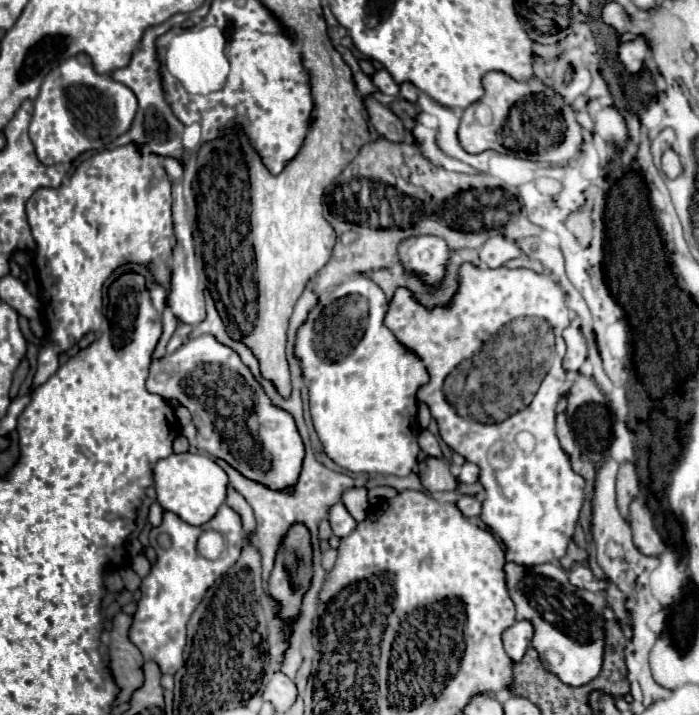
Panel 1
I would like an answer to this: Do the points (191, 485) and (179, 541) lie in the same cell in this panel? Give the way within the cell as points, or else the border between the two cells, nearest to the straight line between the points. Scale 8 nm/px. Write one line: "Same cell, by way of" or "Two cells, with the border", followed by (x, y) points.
Two cells, with the border (165, 511), (176, 513), (182, 521), (190, 525), (205, 526), (208, 521), (211, 521), (216, 516), (219, 508), (225, 502)

